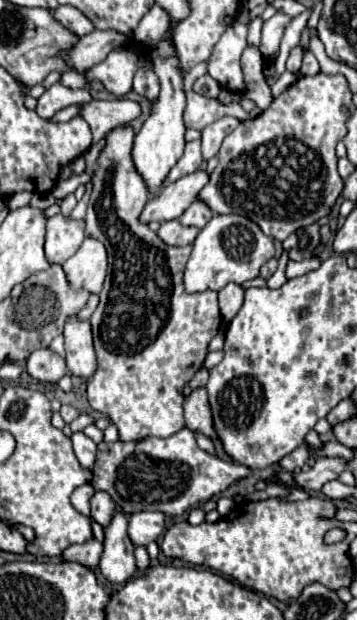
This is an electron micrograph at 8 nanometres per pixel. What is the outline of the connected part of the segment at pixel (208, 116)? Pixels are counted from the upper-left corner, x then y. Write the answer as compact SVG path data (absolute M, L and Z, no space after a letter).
M188 92L188 104L186 104L186 112L184 112L186 128L204 130L208 124L216 122L222 116L234 116L240 122L250 120L250 114L240 108L238 98L234 98L234 102L230 106L222 106L216 98L206 98L196 92Z

